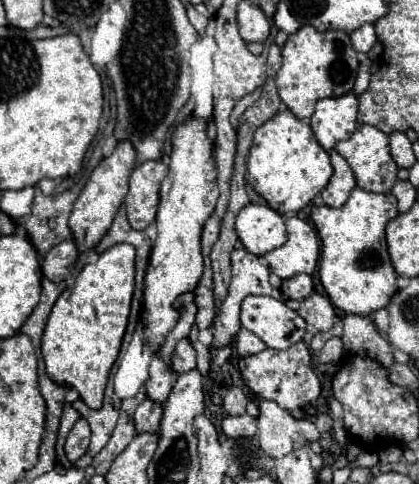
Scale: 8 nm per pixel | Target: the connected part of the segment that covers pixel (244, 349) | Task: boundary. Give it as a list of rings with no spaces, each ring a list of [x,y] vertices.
[[[245,327],[239,329],[237,339],[235,339],[235,349],[237,349],[239,357],[249,357],[249,355],[253,355],[253,353],[263,351],[265,347],[267,347],[267,345],[265,345],[257,335],[253,335],[251,331],[247,331]]]

